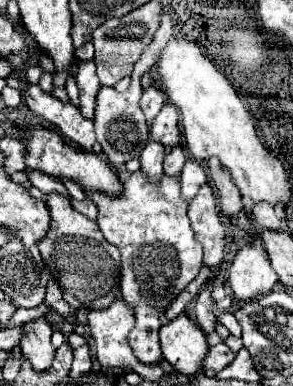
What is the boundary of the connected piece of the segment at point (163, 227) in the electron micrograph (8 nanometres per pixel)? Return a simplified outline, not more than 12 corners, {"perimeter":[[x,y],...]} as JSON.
{"perimeter":[[118,166],[124,192],[86,192],[122,254],[128,336],[160,364],[162,306],[202,268],[180,182]]}

